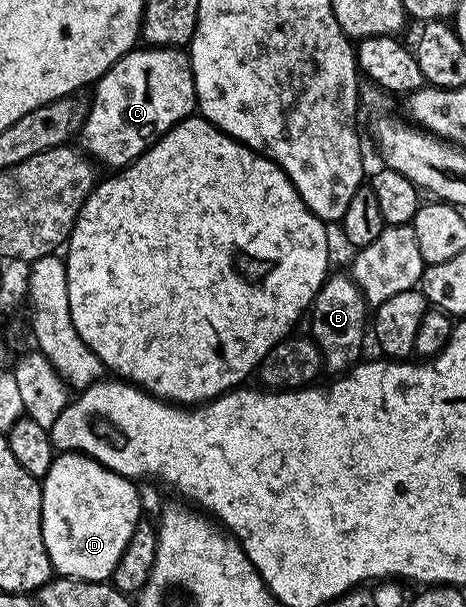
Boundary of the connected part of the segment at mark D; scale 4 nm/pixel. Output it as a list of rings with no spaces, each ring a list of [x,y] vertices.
[[[61,452],[54,457],[41,482],[41,527],[49,562],[60,577],[88,582],[112,579],[115,564],[119,564],[119,556],[123,556],[123,548],[127,548],[127,540],[131,540],[131,532],[135,532],[137,523],[143,518],[141,498],[133,486],[136,486],[134,479],[108,470],[85,454]]]

